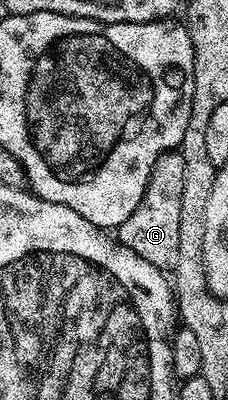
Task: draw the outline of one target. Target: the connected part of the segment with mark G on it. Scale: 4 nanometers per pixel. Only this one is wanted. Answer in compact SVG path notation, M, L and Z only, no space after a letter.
M179 149L163 151L154 161L154 169L148 178L146 191L142 193L142 201L138 201L138 209L122 221L120 227L115 228L114 235L119 243L126 245L126 249L134 249L142 261L150 261L159 271L168 273L178 265L178 220L182 214L182 176L186 170L186 161Z

